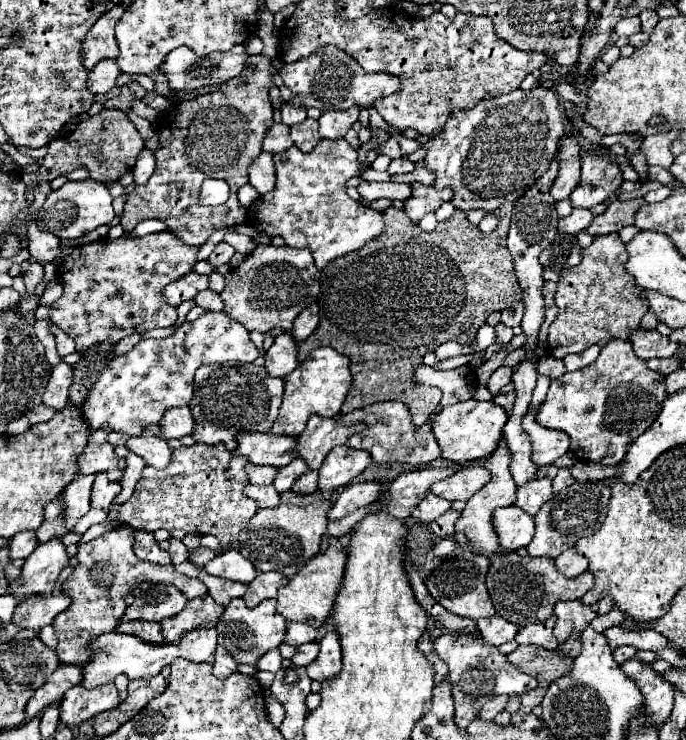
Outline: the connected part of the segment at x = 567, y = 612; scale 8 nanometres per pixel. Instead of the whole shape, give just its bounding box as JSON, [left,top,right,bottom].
[554,599,614,643]

